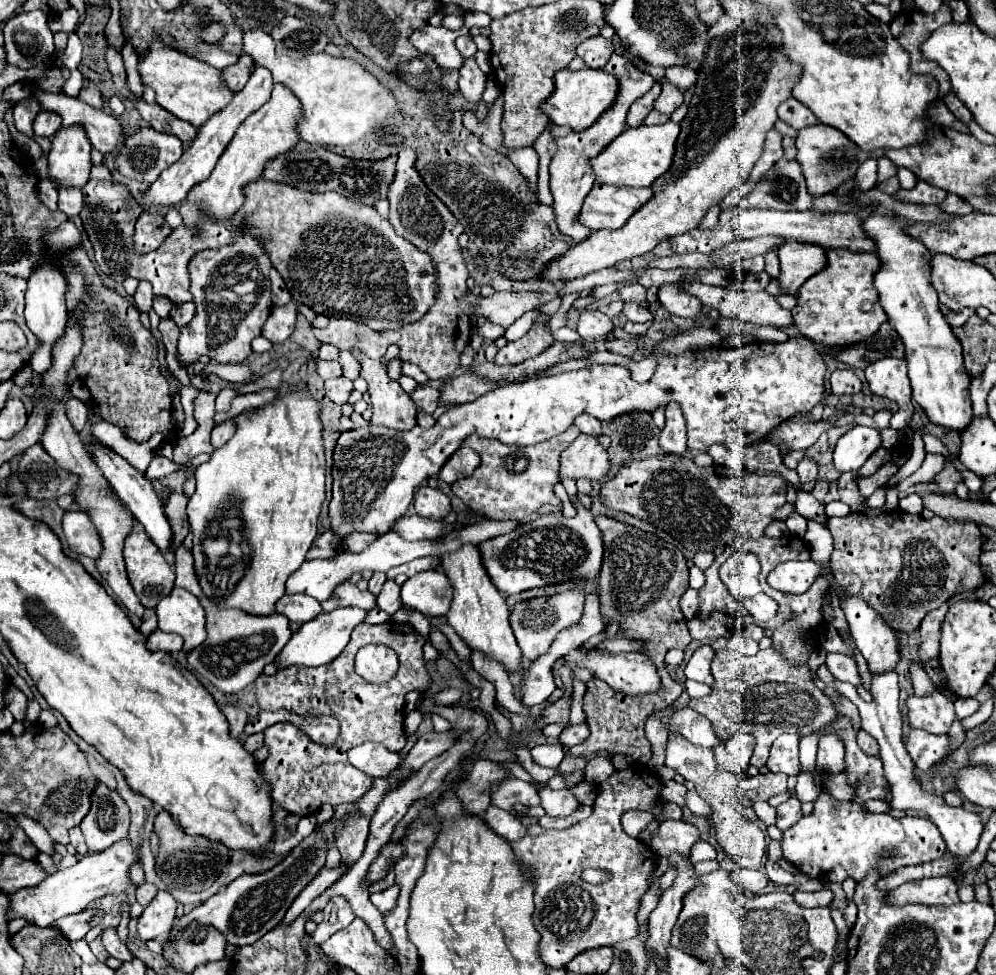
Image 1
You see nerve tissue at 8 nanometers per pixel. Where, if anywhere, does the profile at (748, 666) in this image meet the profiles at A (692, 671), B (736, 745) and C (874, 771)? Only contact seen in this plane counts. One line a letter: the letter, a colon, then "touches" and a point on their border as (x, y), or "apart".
A: touches (710, 669)
B: touches (754, 748)
C: touches (828, 724)

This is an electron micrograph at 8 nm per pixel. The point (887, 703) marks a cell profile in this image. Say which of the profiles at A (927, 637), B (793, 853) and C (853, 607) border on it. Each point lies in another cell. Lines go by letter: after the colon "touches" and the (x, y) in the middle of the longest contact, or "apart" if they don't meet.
A: apart
B: touches (935, 826)
C: touches (884, 672)

